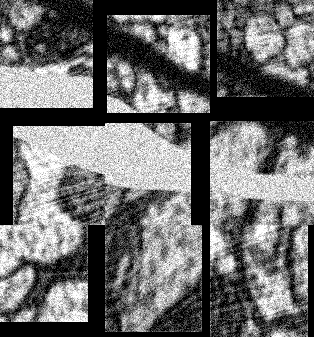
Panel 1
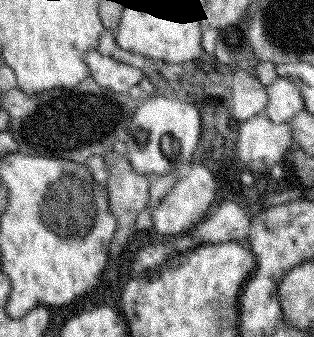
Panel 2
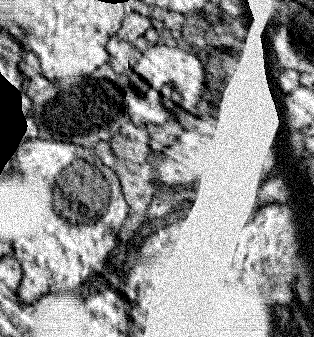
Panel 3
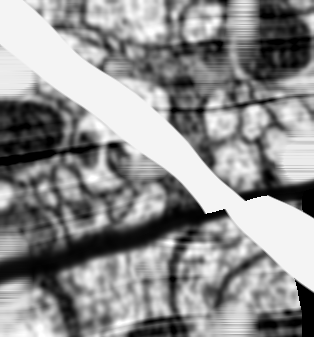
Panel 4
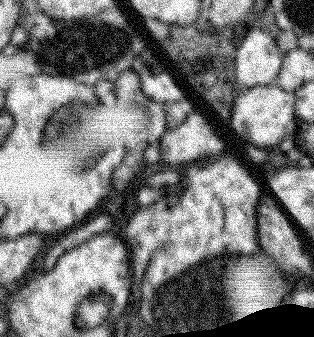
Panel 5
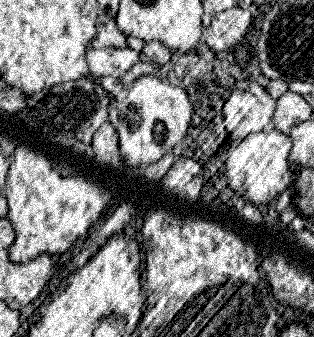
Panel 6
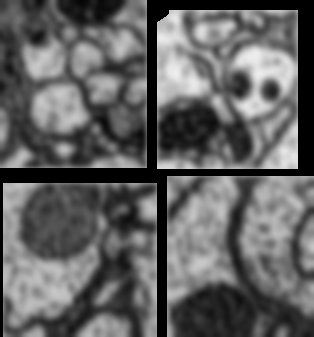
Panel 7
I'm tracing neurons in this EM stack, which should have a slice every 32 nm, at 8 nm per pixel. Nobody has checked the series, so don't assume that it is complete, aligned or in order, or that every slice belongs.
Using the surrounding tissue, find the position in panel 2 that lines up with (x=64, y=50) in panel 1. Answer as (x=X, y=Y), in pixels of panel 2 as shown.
(x=55, y=151)

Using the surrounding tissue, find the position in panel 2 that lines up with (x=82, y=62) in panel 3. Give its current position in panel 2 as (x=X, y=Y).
(x=61, y=77)

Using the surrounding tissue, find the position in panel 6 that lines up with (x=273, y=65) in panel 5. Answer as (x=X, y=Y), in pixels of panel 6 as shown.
(x=268, y=111)

